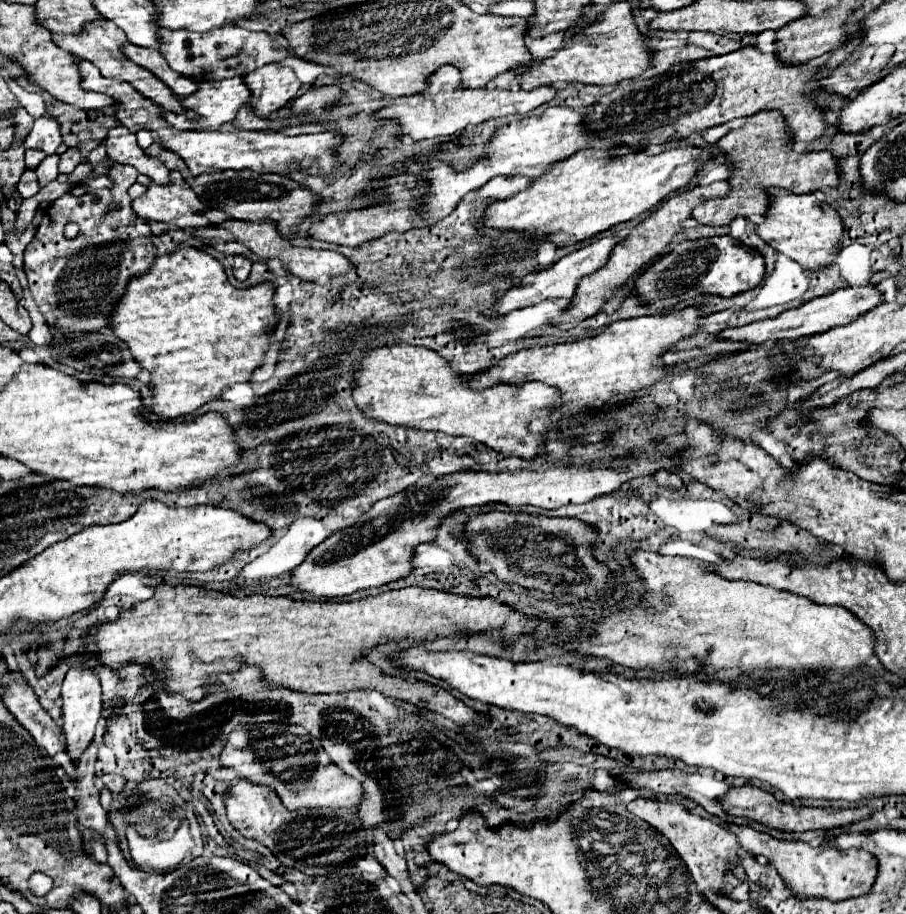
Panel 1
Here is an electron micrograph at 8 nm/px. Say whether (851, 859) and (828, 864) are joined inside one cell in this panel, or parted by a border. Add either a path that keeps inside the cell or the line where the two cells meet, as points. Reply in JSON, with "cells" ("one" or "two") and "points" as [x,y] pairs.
{"cells":"one","points":[[839,867]]}

